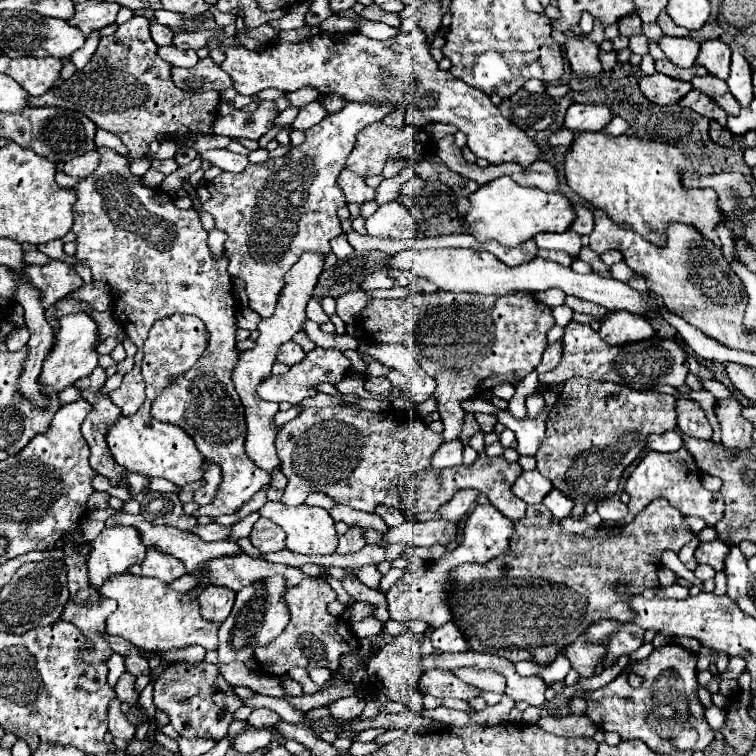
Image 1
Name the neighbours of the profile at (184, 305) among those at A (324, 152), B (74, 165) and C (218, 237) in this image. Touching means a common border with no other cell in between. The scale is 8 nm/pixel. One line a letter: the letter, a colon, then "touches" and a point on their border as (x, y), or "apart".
A: touches (227, 266)
B: touches (95, 166)
C: touches (211, 250)

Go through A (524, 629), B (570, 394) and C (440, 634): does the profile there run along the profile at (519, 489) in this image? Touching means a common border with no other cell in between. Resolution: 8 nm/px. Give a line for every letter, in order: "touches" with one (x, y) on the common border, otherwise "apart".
A: touches (534, 503)
B: touches (546, 476)
C: apart

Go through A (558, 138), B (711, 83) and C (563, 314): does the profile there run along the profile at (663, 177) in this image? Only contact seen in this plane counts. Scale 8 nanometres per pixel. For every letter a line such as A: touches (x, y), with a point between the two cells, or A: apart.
A: touches (572, 139)
B: apart
C: apart

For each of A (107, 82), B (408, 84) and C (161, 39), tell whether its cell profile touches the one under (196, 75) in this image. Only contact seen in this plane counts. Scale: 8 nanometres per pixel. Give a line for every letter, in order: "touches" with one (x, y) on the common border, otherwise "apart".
A: touches (189, 91)
B: touches (227, 74)
C: apart

